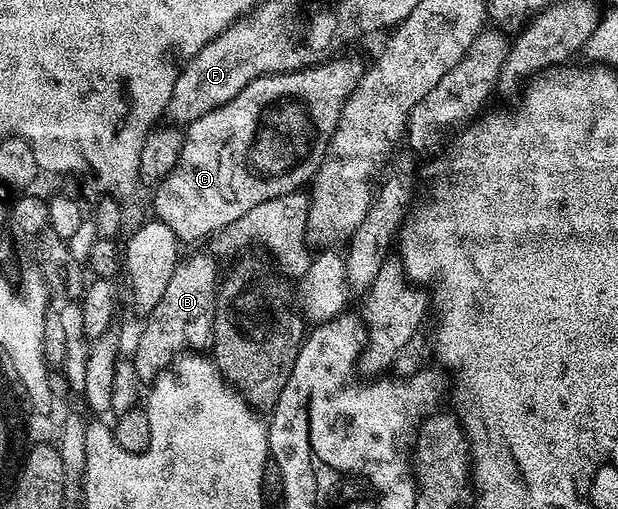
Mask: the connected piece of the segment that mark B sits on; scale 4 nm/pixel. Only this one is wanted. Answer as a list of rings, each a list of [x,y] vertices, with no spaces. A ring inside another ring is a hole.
[[[207,255],[180,258],[179,264],[173,269],[173,277],[169,277],[169,285],[161,296],[161,301],[157,301],[149,313],[148,319],[151,320],[144,325],[143,332],[135,343],[133,362],[140,380],[154,380],[156,375],[168,370],[169,364],[186,348],[183,346],[190,339],[206,340],[210,336],[215,320],[218,275],[214,261]]]

